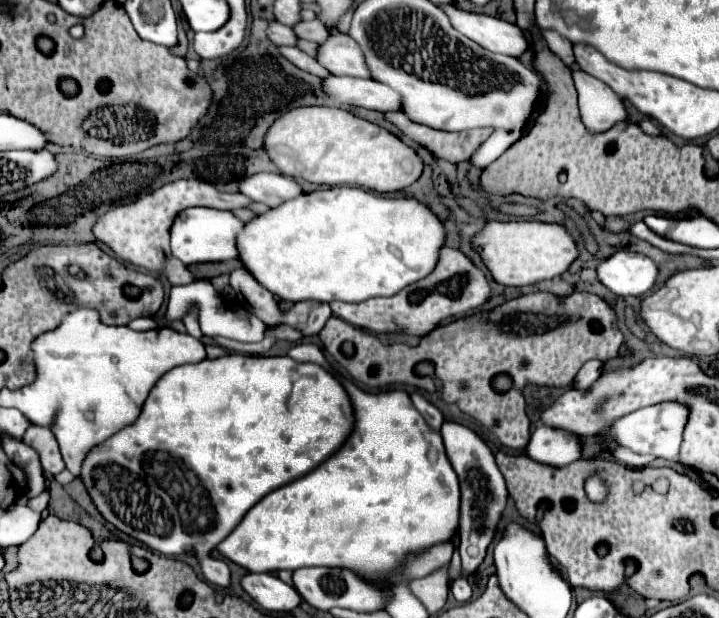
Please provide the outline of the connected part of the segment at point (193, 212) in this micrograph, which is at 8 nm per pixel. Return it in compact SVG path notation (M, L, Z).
M190 207L176 215L170 227L170 249L176 259L182 263L208 263L208 261L226 261L236 259L236 235L242 229L242 221L230 211L218 211L208 207Z

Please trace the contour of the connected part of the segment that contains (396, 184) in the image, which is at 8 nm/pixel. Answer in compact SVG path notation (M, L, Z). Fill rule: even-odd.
M296 107L286 111L266 131L264 151L282 175L302 177L318 185L354 185L376 193L394 193L412 185L422 173L420 157L390 131L334 107Z

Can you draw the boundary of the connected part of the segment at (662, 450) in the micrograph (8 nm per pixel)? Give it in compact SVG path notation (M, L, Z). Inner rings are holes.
M660 403L660 405L644 407L644 409L638 409L630 415L616 419L610 425L608 435L612 437L612 441L616 445L632 449L634 453L650 453L650 455L656 455L656 457L662 457L668 461L676 461L676 453L680 449L682 429L684 429L686 419L688 419L688 409L684 409L682 405Z

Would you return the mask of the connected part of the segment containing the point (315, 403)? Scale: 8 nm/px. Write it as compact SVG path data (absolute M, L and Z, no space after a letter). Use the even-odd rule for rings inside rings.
M230 353L230 355L218 357L218 359L204 359L194 365L180 365L180 367L174 367L168 373L164 373L158 379L158 383L152 387L148 399L144 401L140 417L132 425L126 425L124 429L120 429L118 433L114 433L112 437L108 437L106 441L102 441L100 445L92 447L86 453L86 459L82 461L80 479L86 485L86 489L92 497L92 503L96 505L100 515L108 523L112 523L118 531L134 537L136 541L144 543L146 547L150 547L162 555L168 555L168 557L194 553L200 567L202 567L204 577L212 585L228 589L230 587L230 569L224 559L212 559L210 551L226 535L232 533L232 529L242 521L242 517L248 513L248 509L252 509L268 491L274 491L274 489L306 475L308 471L316 469L322 461L326 461L328 455L338 451L340 445L344 443L344 439L350 435L352 425L354 425L354 417L352 417L350 399L348 399L344 387L326 369L322 369L314 363L296 363L290 357L256 357L256 355Z

